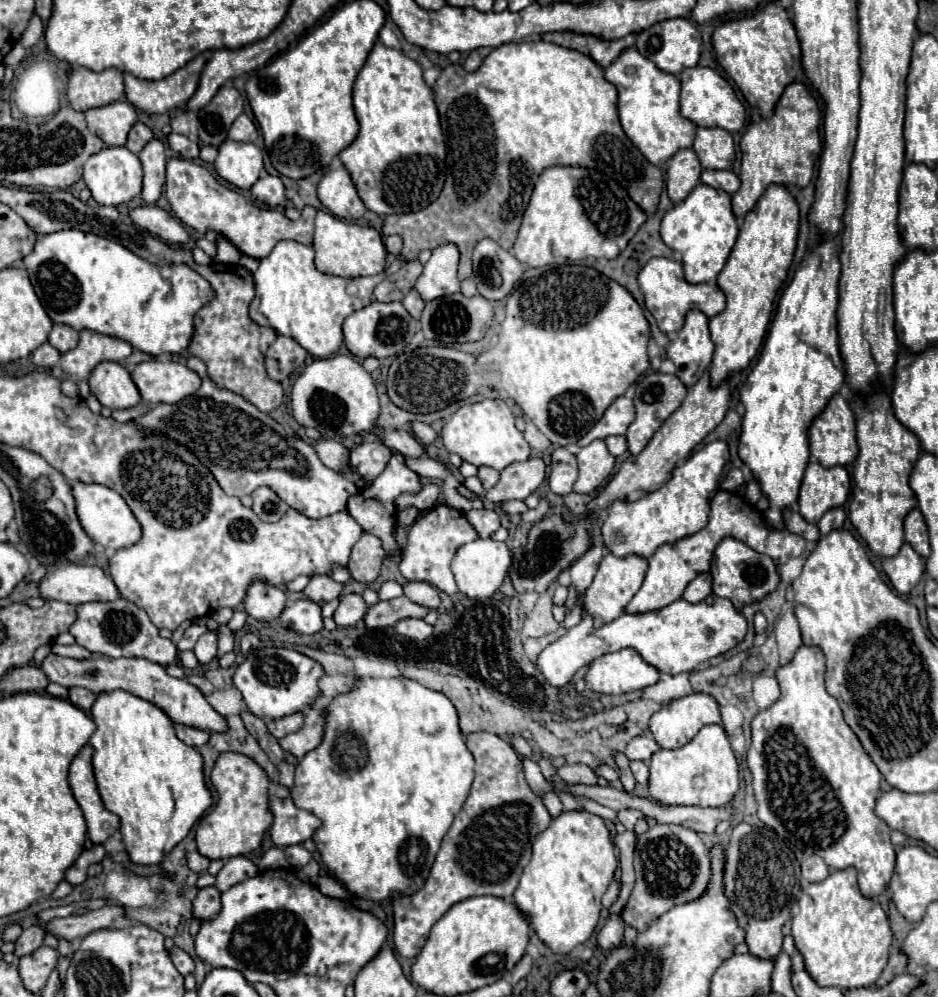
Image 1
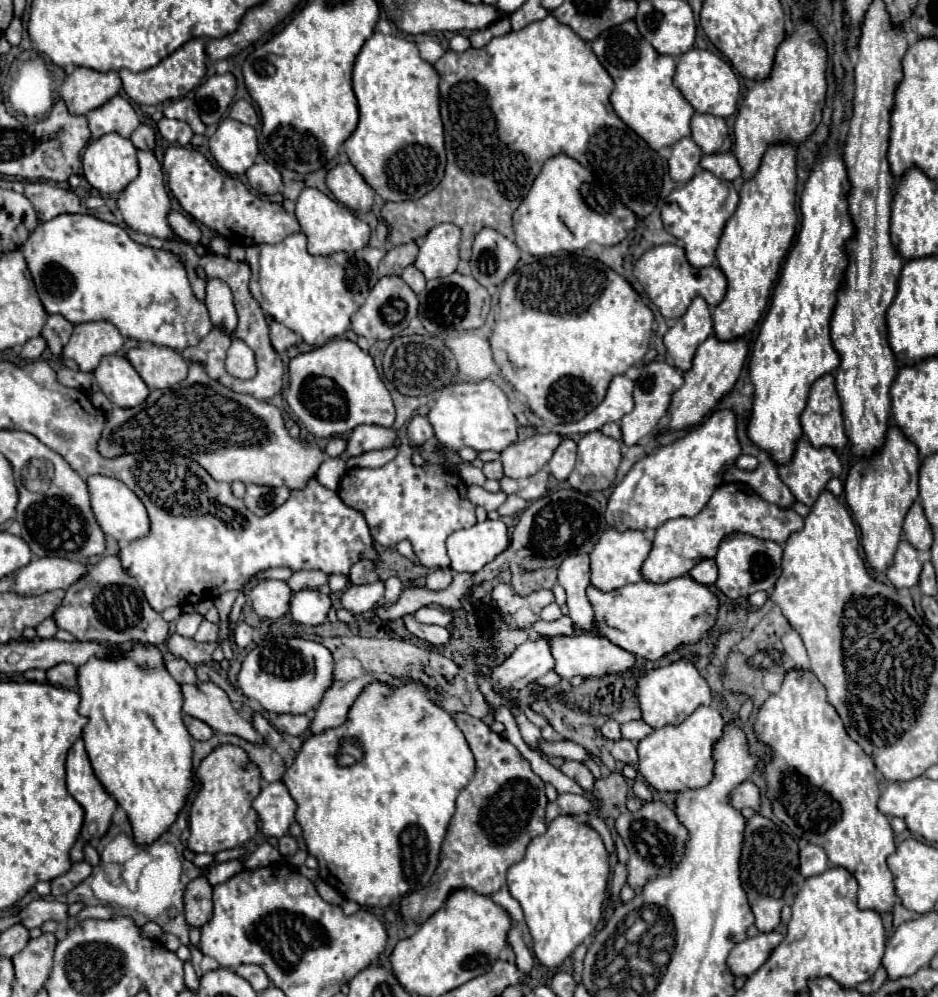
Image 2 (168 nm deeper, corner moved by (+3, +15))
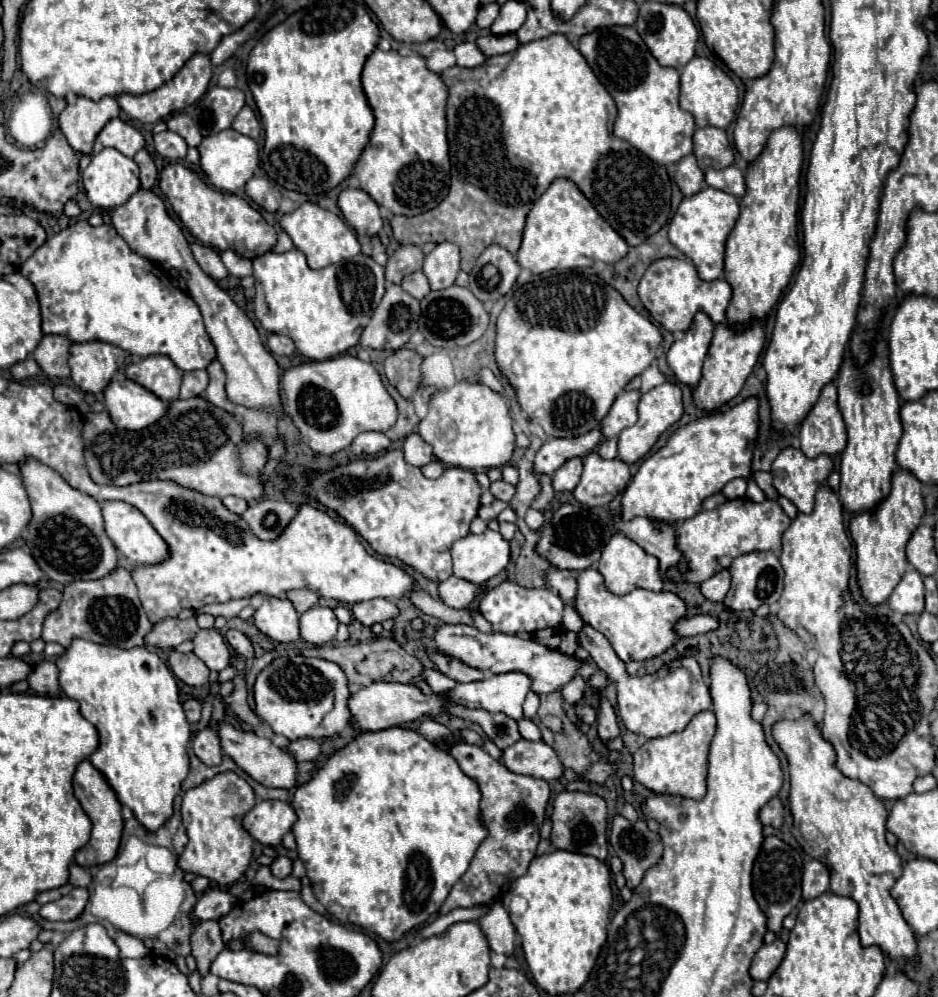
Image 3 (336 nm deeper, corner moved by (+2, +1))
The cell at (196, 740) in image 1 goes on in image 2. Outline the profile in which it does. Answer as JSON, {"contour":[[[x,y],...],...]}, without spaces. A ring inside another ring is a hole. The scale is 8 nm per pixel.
{"contour":[[[184,715],[184,725],[186,725],[188,733],[190,733],[196,741],[206,741],[206,739],[210,739],[210,737],[214,735],[214,731],[212,731],[204,721],[194,719],[194,717]]]}

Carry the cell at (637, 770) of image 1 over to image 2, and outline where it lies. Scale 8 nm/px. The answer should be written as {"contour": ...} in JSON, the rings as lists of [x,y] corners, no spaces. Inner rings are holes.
{"contour":[[[628,739],[614,741],[614,743],[610,745],[610,755],[612,755],[616,761],[628,763],[628,765],[634,765],[634,763],[638,761],[636,743],[634,743],[634,741],[628,741]]]}

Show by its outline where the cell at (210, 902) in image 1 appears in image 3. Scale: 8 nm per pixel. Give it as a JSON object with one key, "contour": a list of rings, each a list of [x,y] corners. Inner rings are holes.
{"contour":[[[199,921],[193,927],[191,949],[193,949],[193,957],[197,959],[197,969],[201,975],[205,975],[209,971],[211,961],[219,955],[219,951],[223,947],[225,945],[221,941],[221,931],[219,931],[217,921]]]}

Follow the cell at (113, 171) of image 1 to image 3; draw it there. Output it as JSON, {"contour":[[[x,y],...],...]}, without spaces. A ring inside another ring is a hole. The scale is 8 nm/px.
{"contour":[[[111,147],[93,155],[81,177],[87,199],[103,209],[123,205],[141,185],[137,163]]]}

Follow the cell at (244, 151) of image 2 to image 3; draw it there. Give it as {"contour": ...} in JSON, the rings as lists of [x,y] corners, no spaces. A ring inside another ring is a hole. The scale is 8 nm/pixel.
{"contour":[[[225,129],[217,135],[205,137],[203,143],[199,145],[199,153],[201,153],[201,167],[207,173],[209,181],[217,189],[229,191],[229,193],[237,193],[239,189],[243,189],[245,183],[253,177],[253,173],[259,165],[259,147],[257,147],[257,143],[251,137],[241,135],[233,129]]]}

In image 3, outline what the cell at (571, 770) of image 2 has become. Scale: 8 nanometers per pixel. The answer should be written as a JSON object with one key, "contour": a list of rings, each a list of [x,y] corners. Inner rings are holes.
{"contour":[[[561,791],[553,803],[555,811],[551,815],[553,833],[551,843],[557,849],[567,849],[583,855],[597,857],[601,861],[607,859],[607,805],[599,795],[583,793],[583,791]]]}

